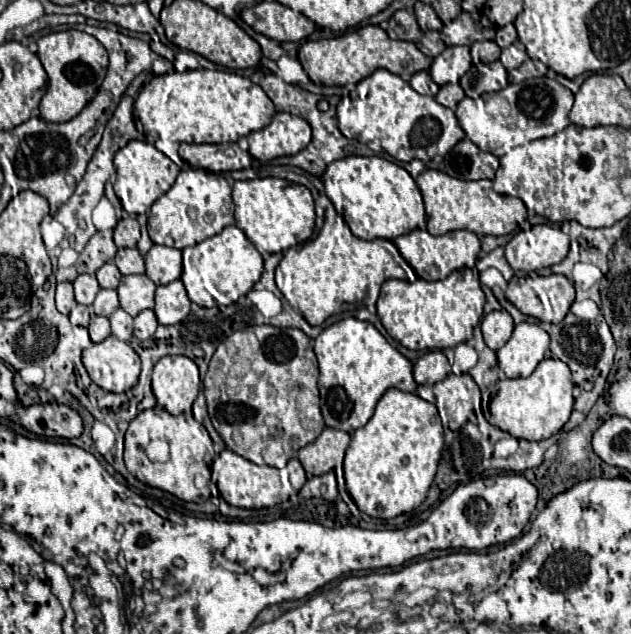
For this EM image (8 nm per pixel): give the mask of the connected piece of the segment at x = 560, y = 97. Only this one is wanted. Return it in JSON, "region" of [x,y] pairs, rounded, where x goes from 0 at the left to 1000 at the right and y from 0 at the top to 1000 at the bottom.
{"region":[[[840,123],[824,132],[805,132],[799,142],[783,148],[764,148],[764,155],[735,155],[721,181],[739,208],[742,221],[748,221],[764,240],[777,240],[783,246],[799,246],[808,233],[824,227],[878,215],[894,205],[903,189],[900,177],[906,174],[910,148],[872,123]]]}

